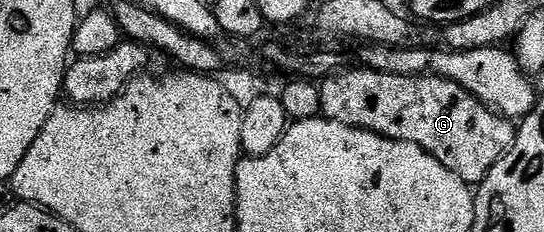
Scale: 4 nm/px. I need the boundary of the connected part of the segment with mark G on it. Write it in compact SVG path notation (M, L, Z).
M355 67L335 72L333 76L326 76L319 81L322 98L320 111L324 119L342 122L351 128L365 128L391 140L414 142L414 146L422 146L422 150L438 158L438 162L442 162L446 170L458 174L458 178L462 178L469 186L479 186L516 140L513 121L506 116L499 116L478 98L474 98L474 94L454 82L443 80L441 76L382 74L373 68Z

